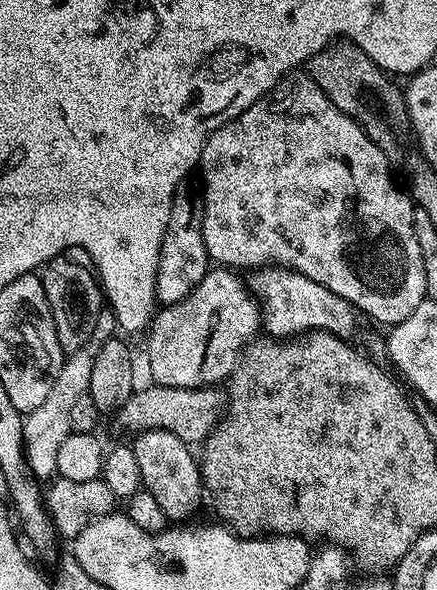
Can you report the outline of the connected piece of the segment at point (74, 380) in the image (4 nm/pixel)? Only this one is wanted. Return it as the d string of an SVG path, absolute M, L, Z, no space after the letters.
M102 309L95 321L95 329L91 333L89 343L83 345L83 349L64 356L59 369L59 377L55 377L55 385L51 385L51 390L47 392L43 405L24 412L21 424L23 425L25 466L34 480L47 479L46 481L49 481L57 475L58 450L71 433L71 408L74 407L75 401L79 401L79 397L89 394L91 368L95 366L95 353L99 353L99 349L107 340L114 338L117 330L117 319L112 311Z

